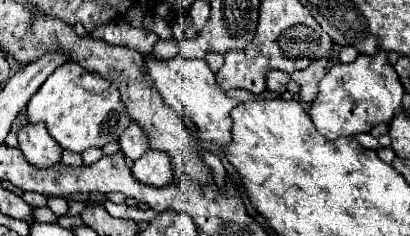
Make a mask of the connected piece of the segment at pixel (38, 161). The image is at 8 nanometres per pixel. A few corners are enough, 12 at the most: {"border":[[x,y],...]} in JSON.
{"border":[[26,122],[18,146],[38,168],[58,164],[62,148],[46,124]]}

